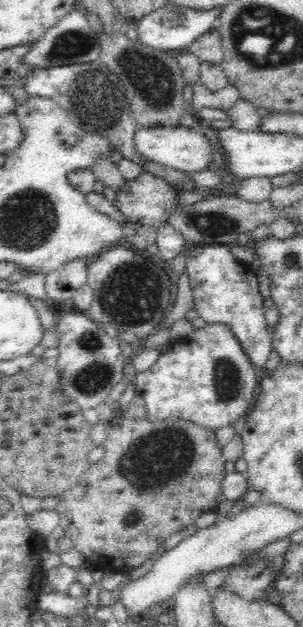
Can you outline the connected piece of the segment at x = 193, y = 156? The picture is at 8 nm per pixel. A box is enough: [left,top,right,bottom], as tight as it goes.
[133,126,218,173]

